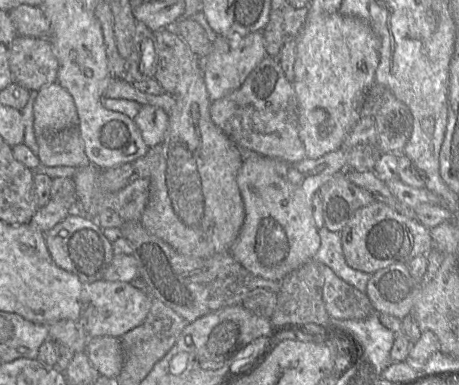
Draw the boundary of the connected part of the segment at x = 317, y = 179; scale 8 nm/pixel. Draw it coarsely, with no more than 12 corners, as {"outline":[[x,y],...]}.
{"outline":[[340,148],[294,163],[242,158],[230,249],[281,281],[315,260],[312,198]]}

